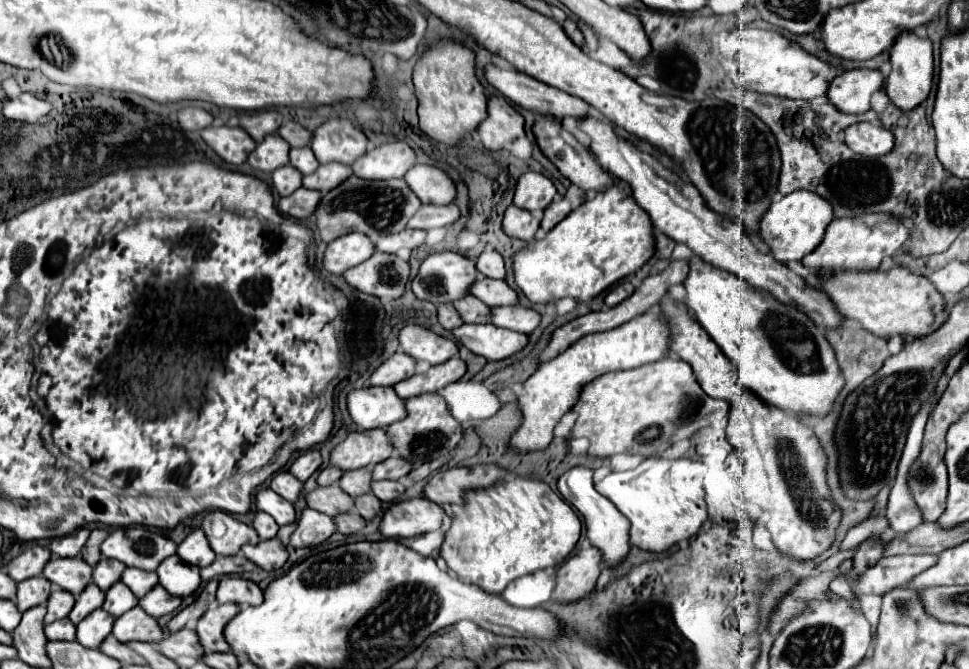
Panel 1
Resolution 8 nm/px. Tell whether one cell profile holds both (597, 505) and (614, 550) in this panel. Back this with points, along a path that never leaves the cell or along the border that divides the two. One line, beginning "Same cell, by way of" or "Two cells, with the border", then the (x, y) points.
Same cell, by way of (600, 528)

